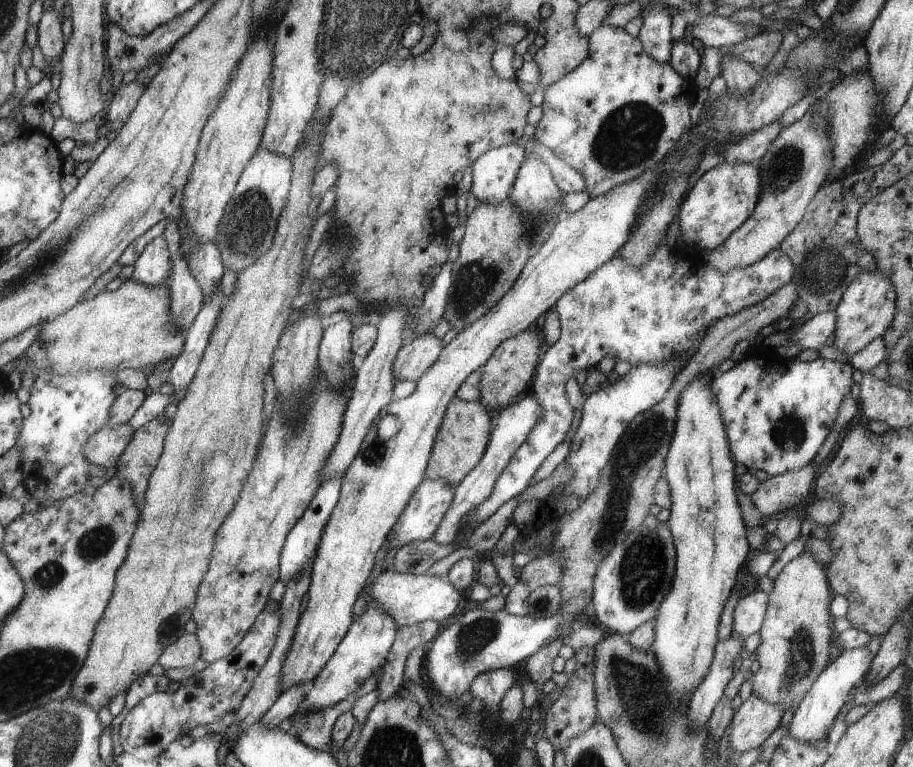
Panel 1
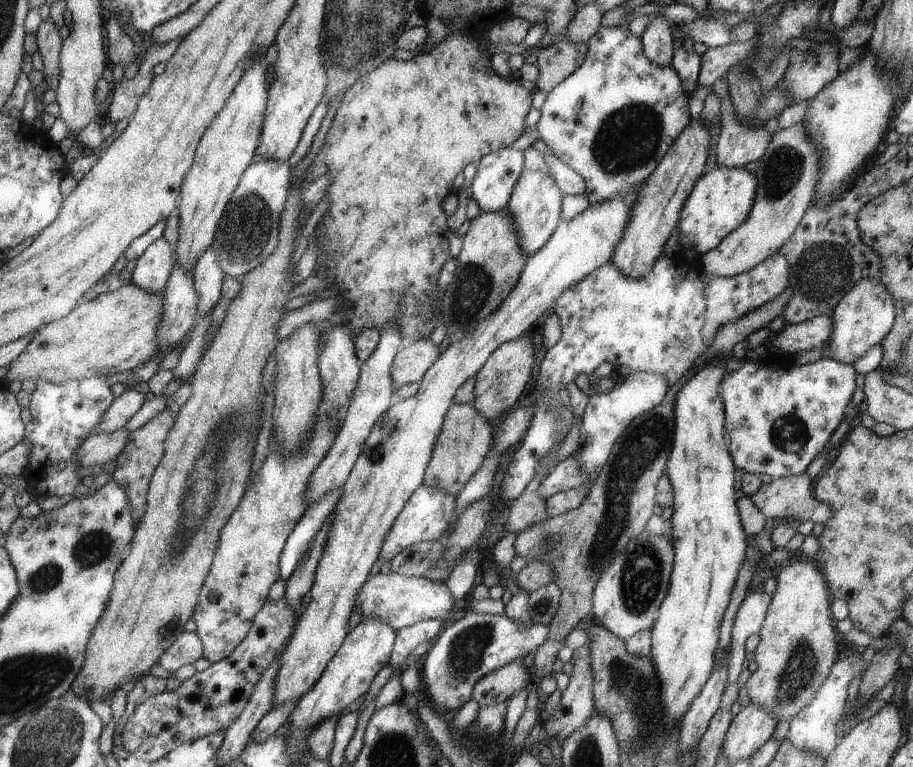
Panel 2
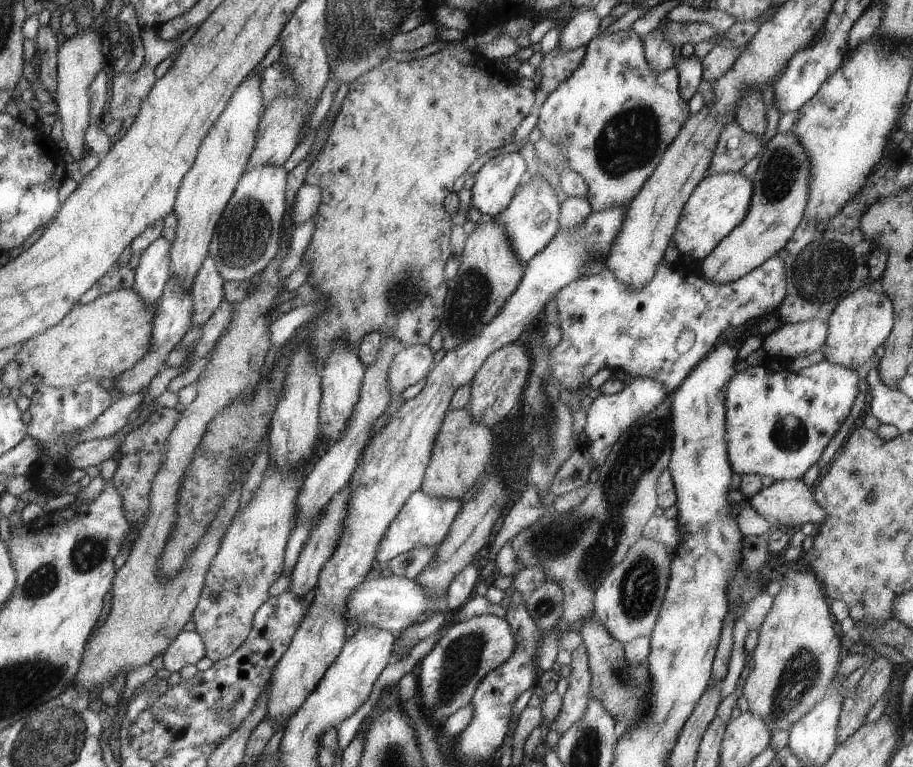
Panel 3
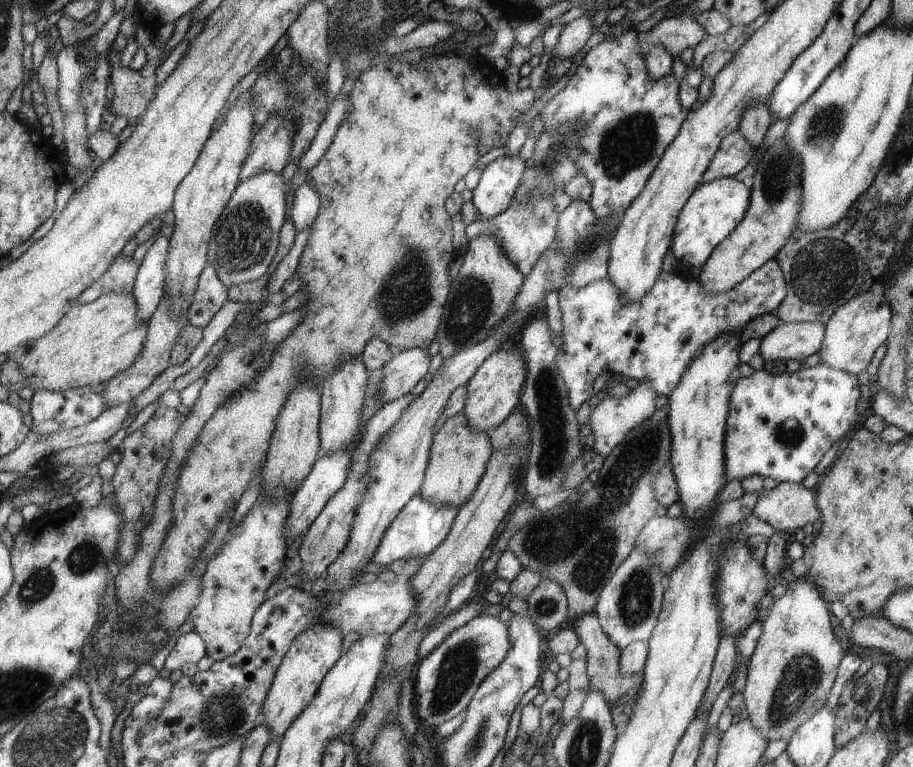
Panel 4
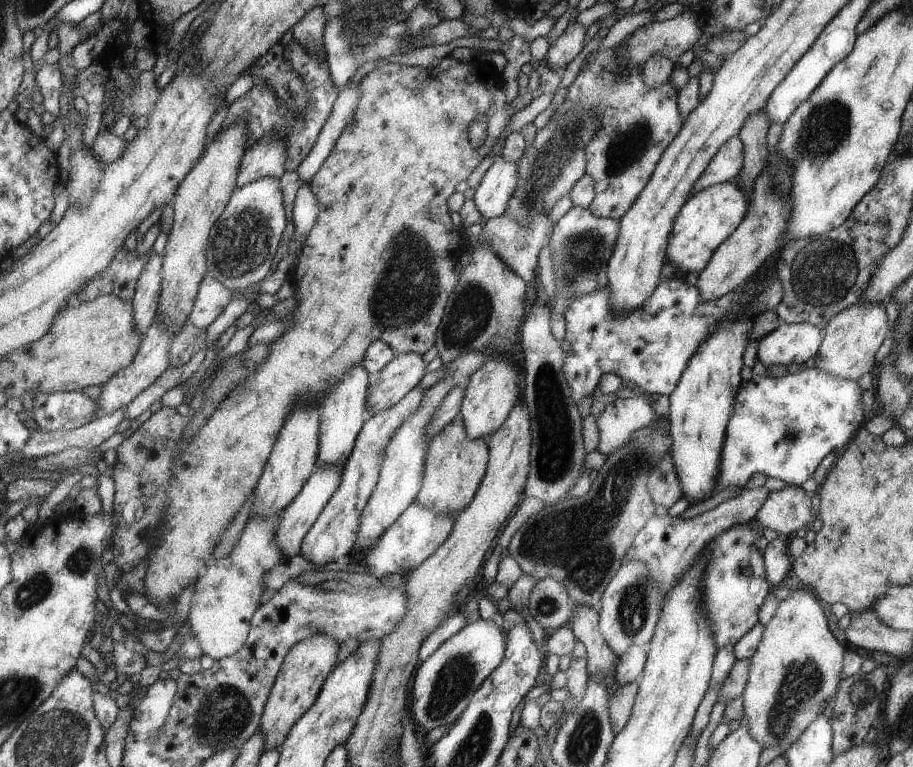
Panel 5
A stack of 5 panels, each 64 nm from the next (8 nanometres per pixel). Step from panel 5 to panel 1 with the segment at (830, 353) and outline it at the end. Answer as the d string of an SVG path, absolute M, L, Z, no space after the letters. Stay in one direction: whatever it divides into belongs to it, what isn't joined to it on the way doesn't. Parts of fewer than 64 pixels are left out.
M862 272L854 280L837 306L837 332L833 346L850 358L876 338L882 338L893 326L897 314L897 291L889 276L881 272Z

